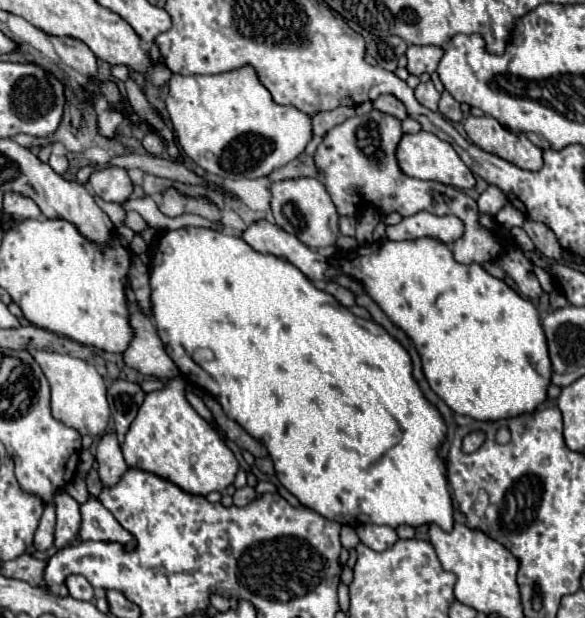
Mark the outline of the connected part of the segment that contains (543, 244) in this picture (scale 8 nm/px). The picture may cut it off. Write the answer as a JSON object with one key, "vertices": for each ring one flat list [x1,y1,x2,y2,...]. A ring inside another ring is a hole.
{"vertices":[[525,221,523,229,527,231,527,235,531,237,531,241,535,243,535,249,547,257,547,259,555,259,561,261,561,245,557,243,557,237,553,235,553,231,549,231,549,227,545,227,543,223,533,223,533,221]]}

